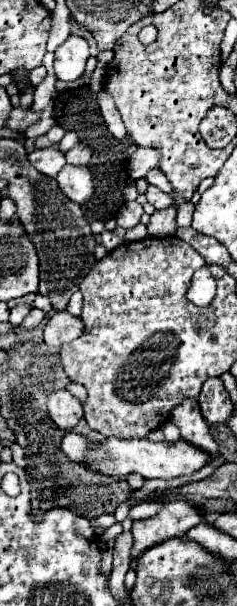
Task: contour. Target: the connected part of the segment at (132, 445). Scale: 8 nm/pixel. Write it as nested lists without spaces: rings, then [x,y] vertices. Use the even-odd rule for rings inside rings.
[[[66,431],[62,439],[62,451],[72,459],[74,463],[80,463],[84,467],[90,467],[96,473],[114,477],[114,479],[126,479],[130,473],[140,473],[144,479],[174,479],[174,477],[184,477],[196,473],[200,467],[208,463],[208,455],[204,451],[196,451],[194,445],[186,441],[176,441],[176,443],[154,443],[150,439],[122,439],[122,437],[108,437],[98,443],[98,447],[90,449],[88,441],[84,435]]]

